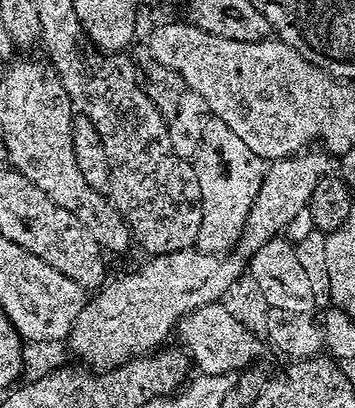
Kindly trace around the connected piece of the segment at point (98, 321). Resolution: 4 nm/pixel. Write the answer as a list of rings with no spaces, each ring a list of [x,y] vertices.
[[[299,159],[272,161],[266,166],[251,210],[245,214],[244,221],[247,222],[243,225],[243,238],[239,241],[240,254],[219,257],[215,253],[203,253],[199,248],[188,247],[148,256],[140,269],[125,274],[112,285],[104,284],[92,296],[96,296],[92,301],[91,298],[84,300],[83,310],[71,324],[69,342],[72,351],[93,365],[114,367],[137,354],[154,350],[154,345],[163,337],[163,325],[182,318],[193,309],[218,302],[229,285],[240,279],[245,259],[263,244],[278,238],[280,230],[298,213],[306,210],[307,200],[319,182],[321,170],[315,161],[295,160]]]

